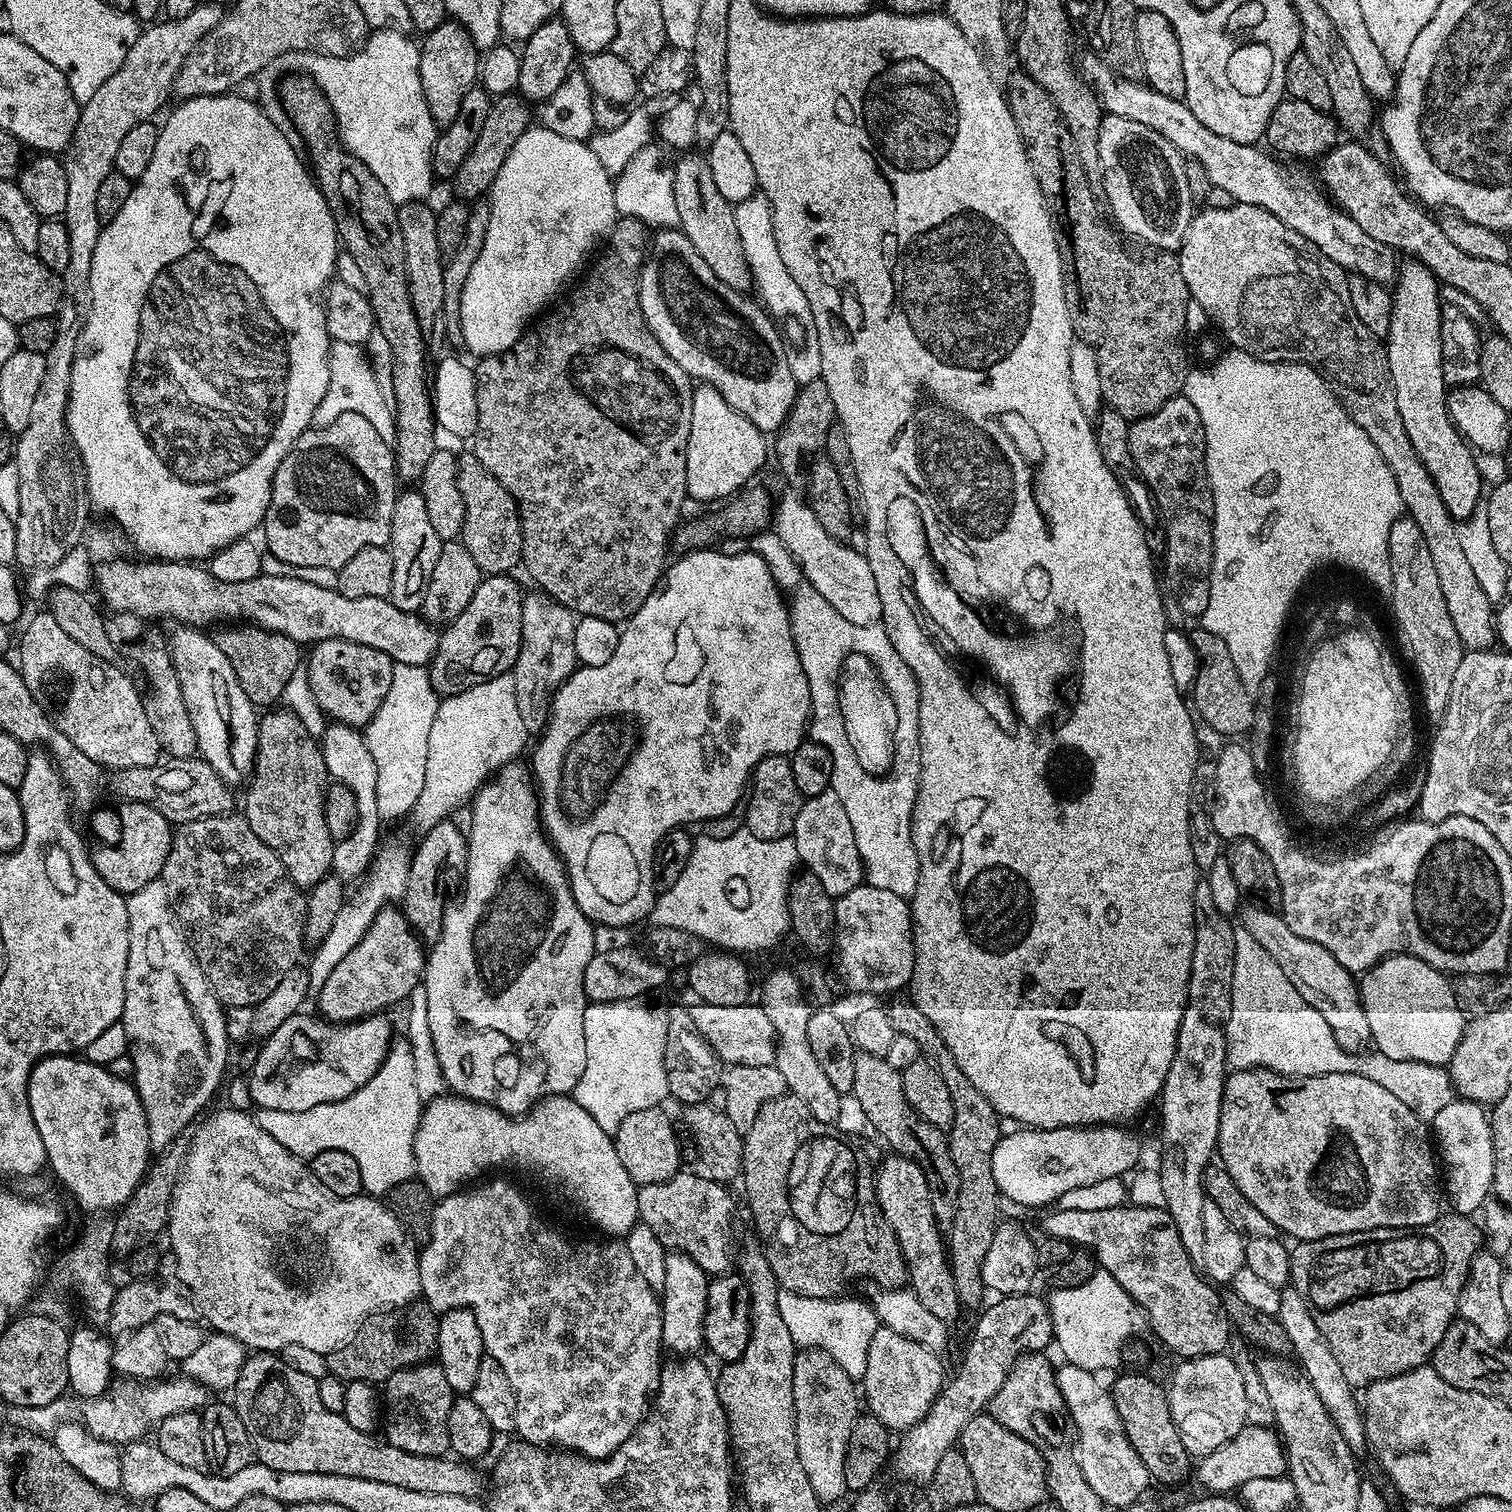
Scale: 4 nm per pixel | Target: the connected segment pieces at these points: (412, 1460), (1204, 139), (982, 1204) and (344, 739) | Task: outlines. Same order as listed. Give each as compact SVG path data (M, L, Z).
M256 1352L245 1359L242 1374L234 1389L234 1407L242 1418L252 1439L254 1456L270 1470L294 1470L302 1474L346 1474L354 1478L370 1478L370 1482L394 1482L405 1490L422 1490L422 1494L462 1494L483 1497L484 1480L475 1472L473 1465L448 1456L423 1456L398 1450L398 1446L371 1432L354 1430L350 1422L339 1412L331 1412L318 1399L318 1386L310 1374L294 1370L279 1355Z
M1088 50L1080 60L1080 68L1083 83L1094 93L1107 115L1130 118L1130 122L1142 122L1142 126L1150 126L1150 130L1162 134L1162 138L1174 145L1181 156L1201 163L1210 176L1212 186L1229 191L1236 203L1268 210L1285 222L1286 226L1313 242L1326 258L1349 273L1383 284L1391 283L1396 278L1398 258L1395 249L1375 241L1362 226L1340 211L1325 195L1320 196L1314 190L1296 185L1280 169L1279 162L1275 160L1277 157L1263 147L1260 149L1256 144L1230 142L1230 138L1214 134L1214 130L1198 122L1194 110L1190 110L1190 106L1183 100L1166 98L1166 94L1158 94L1158 90L1148 87L1147 83L1116 75L1095 51Z
M911 999L896 1000L892 1005L888 1004L886 1009L890 1022L893 1023L895 1035L914 1038L918 1042L923 1059L929 1060L938 1070L938 1074L942 1074L942 1082L946 1082L950 1089L950 1098L954 1098L954 1122L952 1127L947 1129L946 1135L950 1146L950 1158L954 1158L954 1166L958 1166L958 1198L950 1221L952 1230L946 1234L946 1247L958 1298L965 1309L972 1308L986 1296L982 1282L982 1262L986 1262L990 1242L994 1242L996 1226L1002 1216L1002 1197L994 1182L994 1146L998 1146L1002 1135L1002 1118L994 1110L994 1106L990 1106L990 1102L986 1102L986 1098L982 1098L982 1094L974 1090L974 1082L970 1082L970 1078L966 1078L966 1074L958 1070L958 1062L954 1062L954 1054L950 1054L946 1042L942 1042L942 1034L934 1030L934 1022L930 1022L930 1018L926 1018L926 1014L922 1014L922 1010L918 1010L918 1006L914 1006Z
M329 723L324 729L324 735L319 737L318 743L329 777L337 784L345 784L352 797L356 799L356 824L346 839L335 841L332 850L332 872L345 882L356 879L359 881L371 868L378 845L381 843L382 821L378 814L378 774L374 758L370 758L363 731L351 728L348 724Z

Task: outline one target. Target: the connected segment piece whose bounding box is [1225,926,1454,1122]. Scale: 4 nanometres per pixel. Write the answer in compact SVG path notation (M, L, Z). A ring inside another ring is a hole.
M1242 926L1234 932L1232 1009L1225 1036L1226 1062L1232 1072L1247 1068L1269 1068L1287 1076L1357 1072L1390 1090L1394 1098L1406 1102L1416 1117L1425 1122L1432 1122L1438 1110L1454 1099L1452 1080L1443 1067L1386 1058L1379 1050L1367 1054L1342 1050L1338 1038L1334 1038L1334 1030L1326 1026L1326 1018L1304 1001L1290 978L1282 974L1282 966Z

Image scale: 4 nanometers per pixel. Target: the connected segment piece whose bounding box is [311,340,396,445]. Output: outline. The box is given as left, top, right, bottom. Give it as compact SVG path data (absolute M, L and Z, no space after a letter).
M332 340L328 349L328 365L330 366L330 382L326 386L326 394L322 402L318 402L318 410L314 410L311 427L330 426L334 418L342 418L342 414L362 414L378 434L382 434L382 442L395 445L396 421L389 401L378 390L378 378L374 378L374 370L368 362L367 351L359 344Z

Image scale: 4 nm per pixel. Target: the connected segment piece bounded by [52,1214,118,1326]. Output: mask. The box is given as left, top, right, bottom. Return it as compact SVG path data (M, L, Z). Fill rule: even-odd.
M96 1214L91 1217L88 1229L80 1236L80 1241L69 1252L60 1256L60 1261L52 1268L52 1288L56 1292L73 1292L84 1303L87 1323L92 1326L104 1326L108 1323L111 1304L114 1302L117 1285L112 1285L108 1277L108 1262L111 1257L111 1239L114 1237L113 1217L108 1214Z

